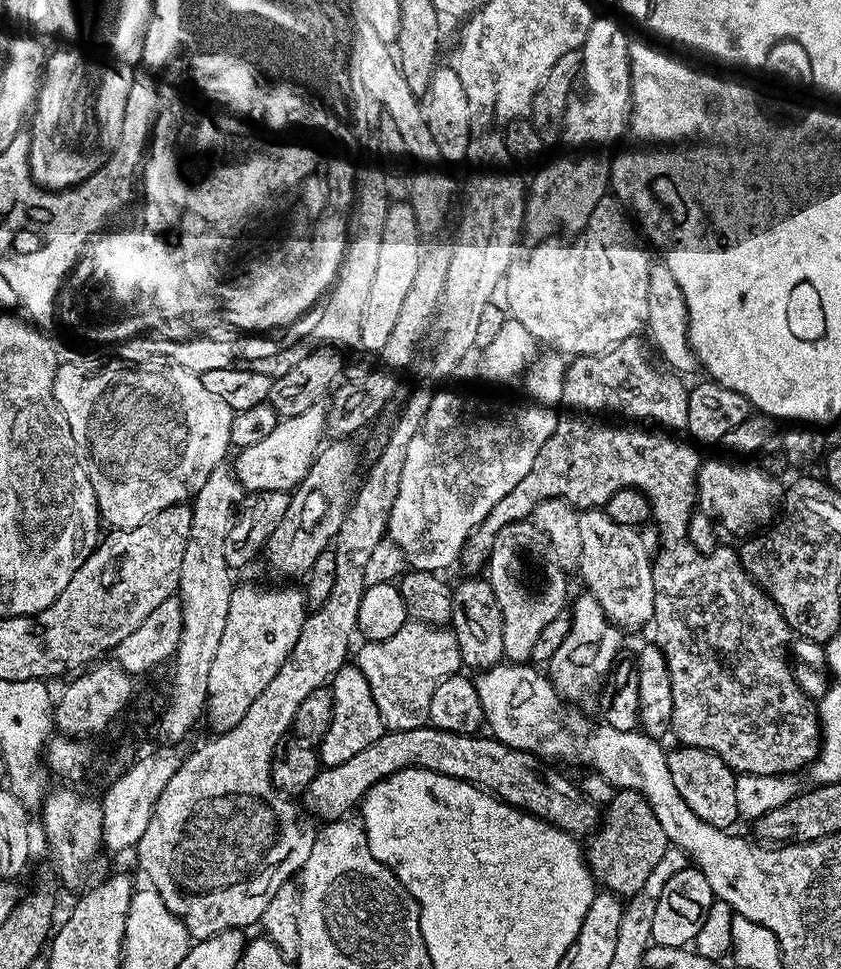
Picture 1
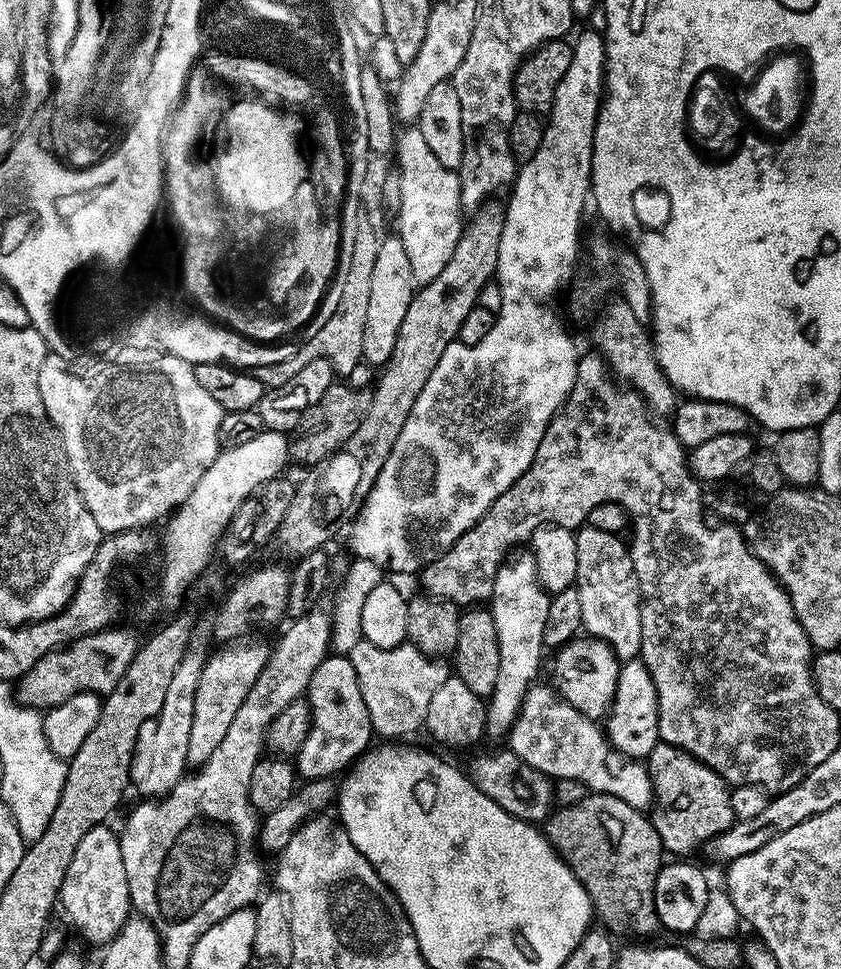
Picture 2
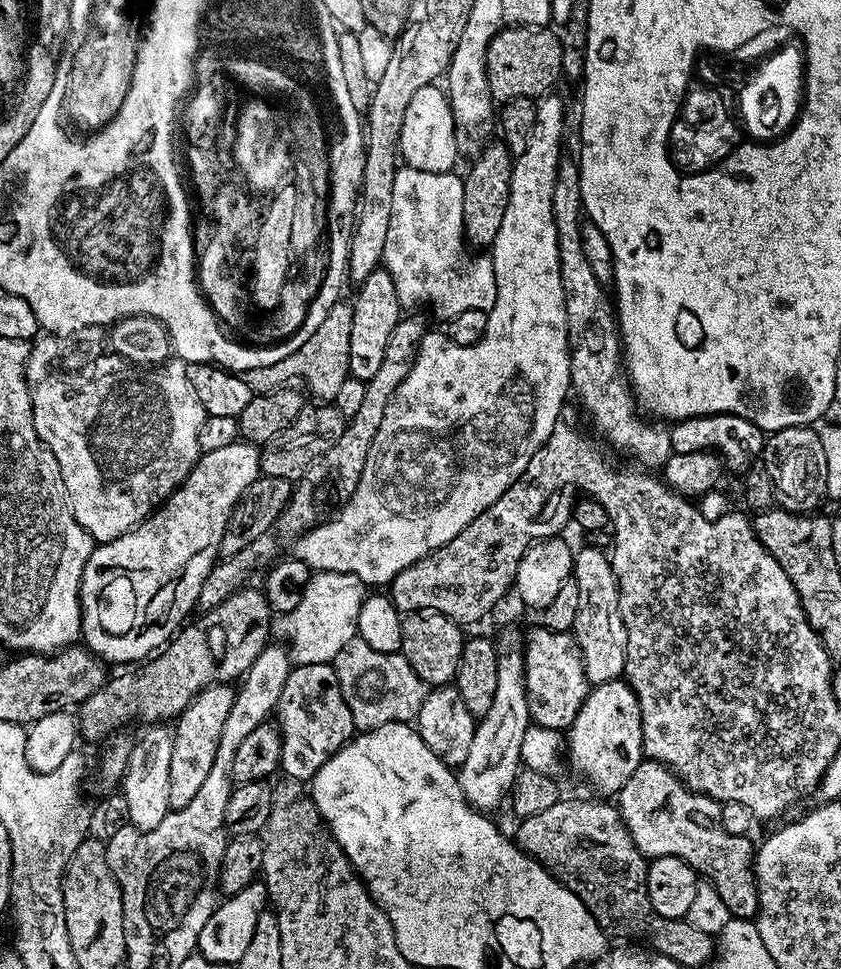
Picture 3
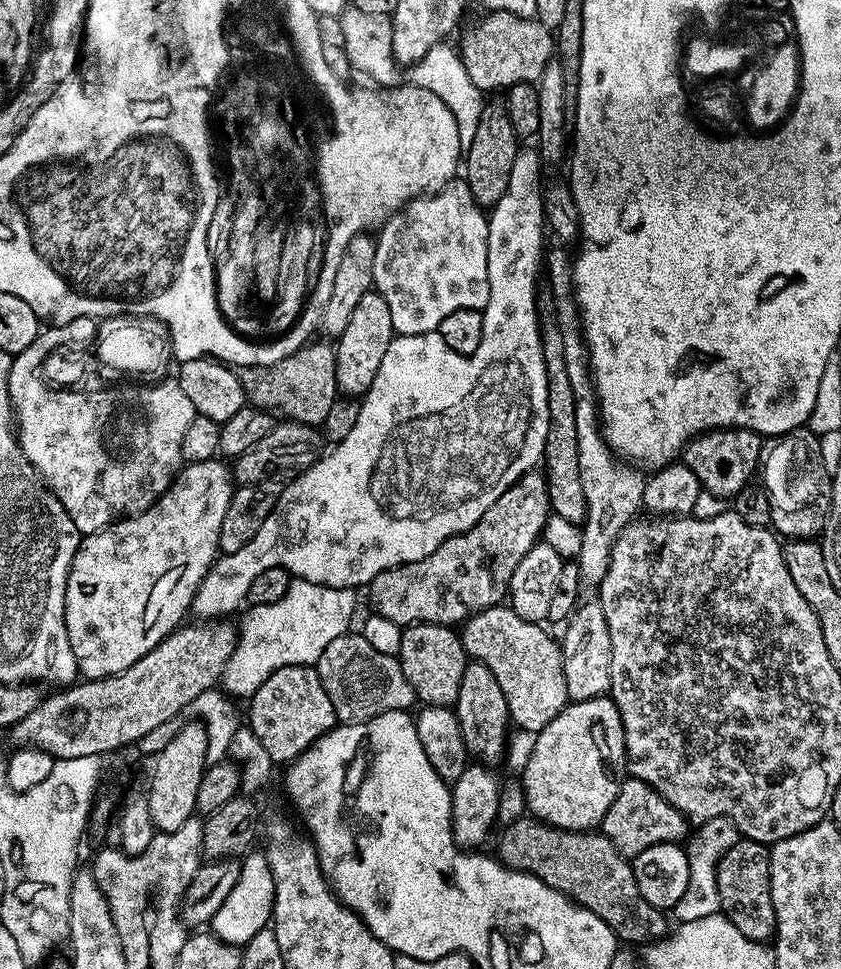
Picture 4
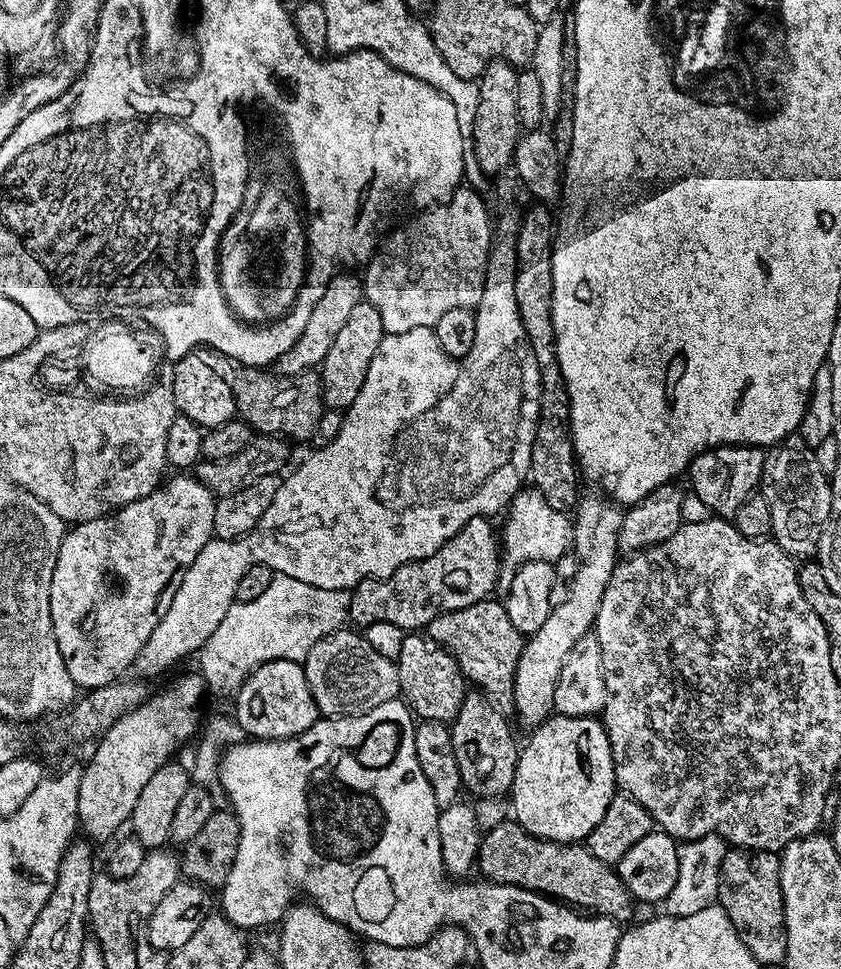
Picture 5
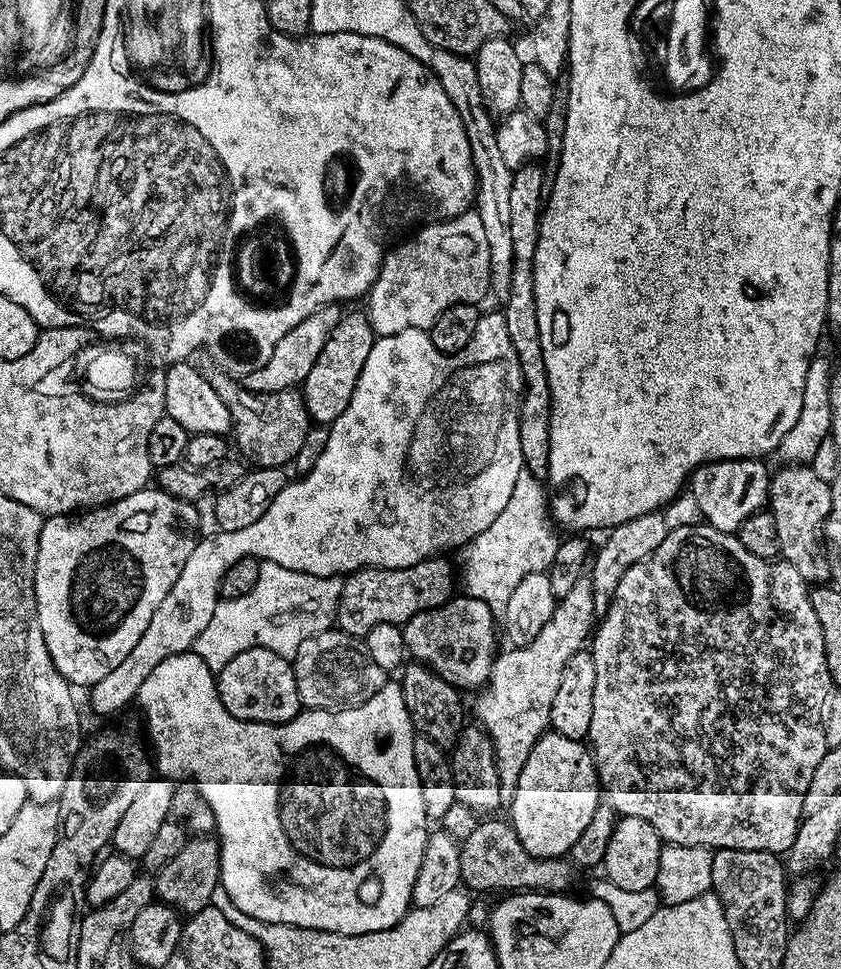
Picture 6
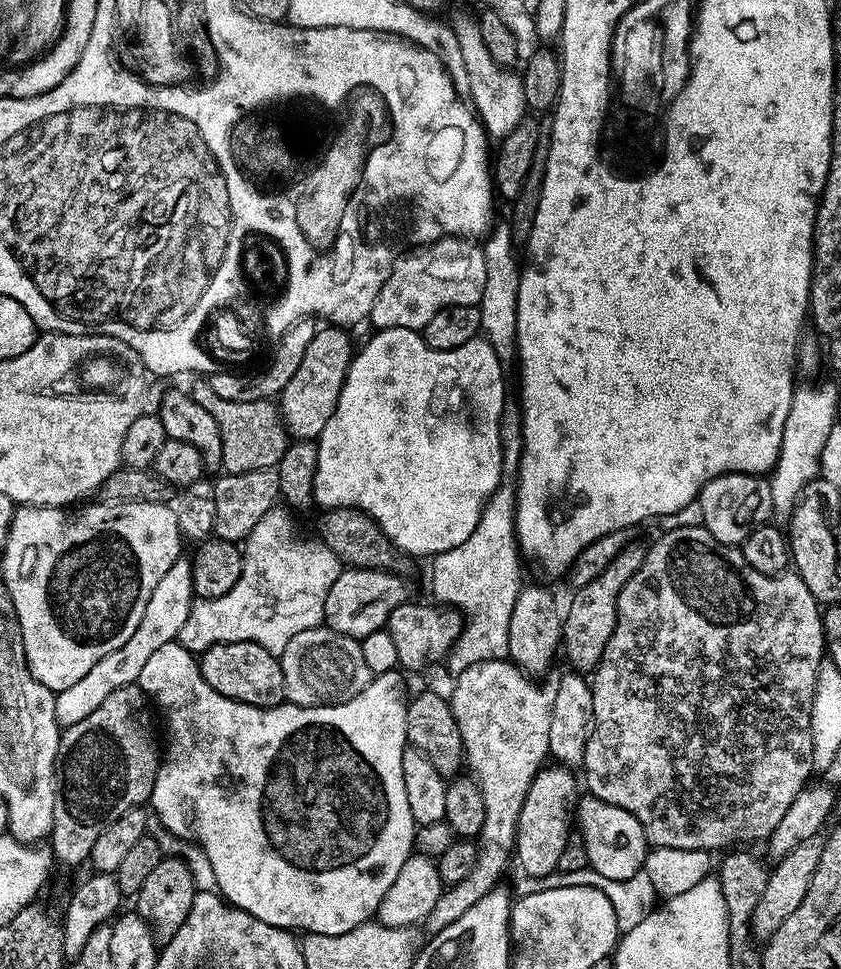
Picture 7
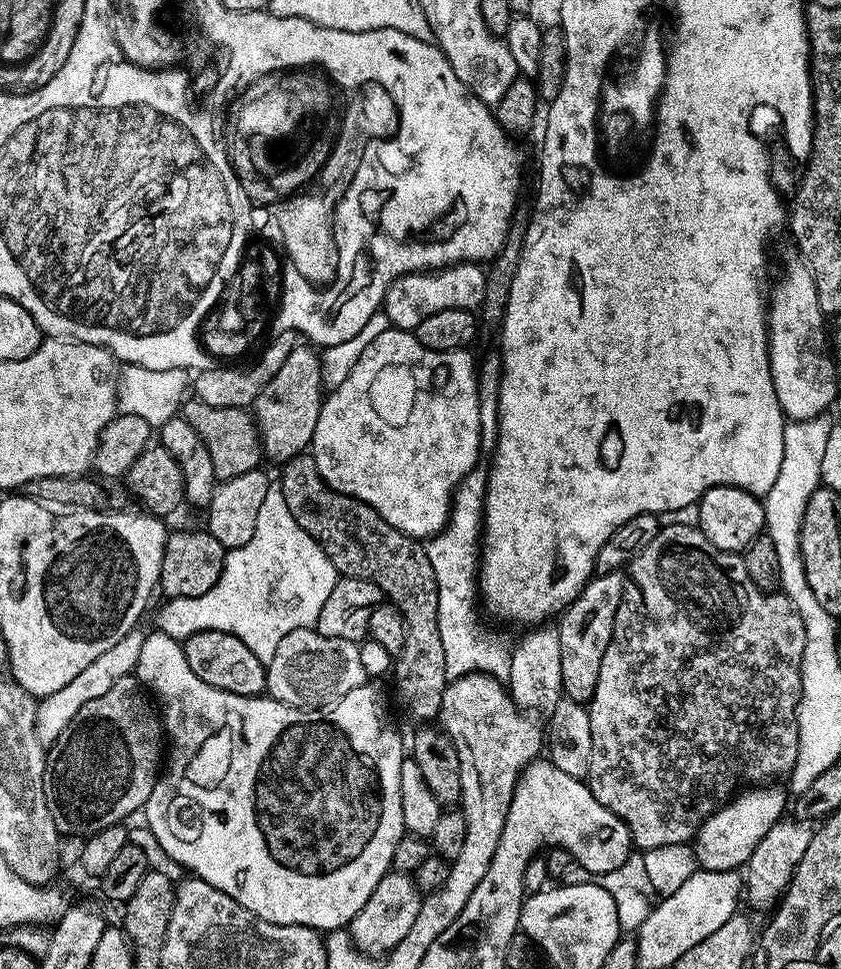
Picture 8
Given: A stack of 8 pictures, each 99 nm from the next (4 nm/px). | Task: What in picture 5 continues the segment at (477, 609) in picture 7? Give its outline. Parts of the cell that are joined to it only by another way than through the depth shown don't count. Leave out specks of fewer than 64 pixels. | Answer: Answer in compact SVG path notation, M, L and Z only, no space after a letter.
M525 486L516 493L506 509L502 528L502 560L505 565L519 566L535 560L555 562L569 555L572 543L572 520L569 513L554 510L535 486Z

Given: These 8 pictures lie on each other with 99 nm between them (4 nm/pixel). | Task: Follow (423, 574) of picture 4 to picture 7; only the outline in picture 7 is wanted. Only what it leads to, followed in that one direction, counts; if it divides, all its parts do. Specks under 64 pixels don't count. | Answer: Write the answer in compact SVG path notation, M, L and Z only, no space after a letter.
M345 567L338 574L338 578L334 578L330 594L326 594L324 624L338 634L353 636L359 641L364 640L367 635L383 629L390 614L394 614L398 606L409 603L410 596L404 580L403 575L393 571Z

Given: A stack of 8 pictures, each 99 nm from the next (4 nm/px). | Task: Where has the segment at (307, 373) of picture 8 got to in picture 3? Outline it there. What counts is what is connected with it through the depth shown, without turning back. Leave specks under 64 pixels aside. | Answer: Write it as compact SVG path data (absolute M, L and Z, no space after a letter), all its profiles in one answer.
M378 267L361 282L356 291L356 300L351 301L352 325L350 326L350 362L348 371L354 379L367 381L374 378L382 366L382 358L386 358L386 342L390 342L390 333L394 326L402 319L402 309L398 290L394 288L394 278L385 268Z

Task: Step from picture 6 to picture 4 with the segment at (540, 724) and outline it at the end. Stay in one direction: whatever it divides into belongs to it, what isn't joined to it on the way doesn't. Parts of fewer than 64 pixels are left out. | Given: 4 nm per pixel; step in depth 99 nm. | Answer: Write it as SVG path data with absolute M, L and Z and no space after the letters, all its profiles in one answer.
M549 247L546 252L546 280L549 280L550 291L554 301L556 322L560 325L562 342L564 343L564 357L566 358L566 374L570 378L570 386L574 386L574 398L576 399L576 421L578 422L578 474L582 478L582 492L586 494L586 508L588 514L584 519L580 533L582 534L582 550L578 557L580 566L580 579L585 585L605 583L604 575L608 567L614 564L614 549L618 538L637 519L636 511L642 508L642 490L646 479L645 473L639 467L633 466L627 459L621 458L608 447L604 441L600 413L596 403L596 389L592 383L592 374L588 362L588 346L584 342L584 333L580 322L580 309L576 307L576 298L572 287L572 266L574 260L564 248Z

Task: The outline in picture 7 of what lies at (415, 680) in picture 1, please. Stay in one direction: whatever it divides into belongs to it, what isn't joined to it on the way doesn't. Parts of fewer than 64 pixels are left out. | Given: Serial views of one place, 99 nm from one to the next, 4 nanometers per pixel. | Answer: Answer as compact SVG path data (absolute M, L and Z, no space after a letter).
M321 626L302 630L286 642L286 650L278 654L284 679L284 694L289 704L303 708L341 704L366 690L372 684L373 674L366 666L361 641L353 636L338 634L332 628Z

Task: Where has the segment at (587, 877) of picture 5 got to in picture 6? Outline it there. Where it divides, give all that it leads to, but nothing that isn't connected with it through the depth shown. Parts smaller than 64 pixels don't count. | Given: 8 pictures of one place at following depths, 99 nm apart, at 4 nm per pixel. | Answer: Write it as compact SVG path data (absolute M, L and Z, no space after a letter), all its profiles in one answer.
M484 818L474 826L470 838L459 841L461 854L460 884L476 892L500 892L519 894L521 892L542 892L564 894L572 884L574 868L561 857L540 858L530 854L519 841L518 834L507 819Z

